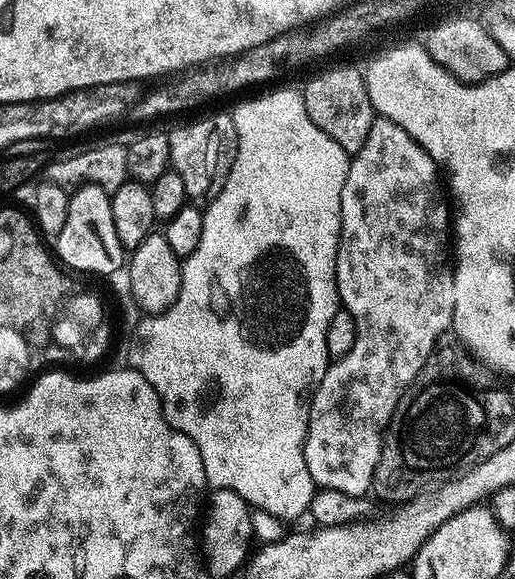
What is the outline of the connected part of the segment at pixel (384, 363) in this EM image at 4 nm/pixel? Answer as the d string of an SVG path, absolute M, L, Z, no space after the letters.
M375 118L374 124L368 132L368 141L351 158L350 168L344 181L344 189L340 197L340 213L342 214L342 236L338 242L338 256L336 257L336 285L341 306L356 321L356 341L352 349L344 357L333 360L326 368L320 385L314 391L310 401L310 420L308 421L308 433L304 441L304 461L308 465L308 473L312 473L312 481L318 489L336 489L340 493L365 496L374 485L374 470L380 461L382 452L382 440L386 434L386 428L390 425L390 418L402 399L402 394L414 384L416 373L428 361L428 357L439 346L441 337L445 331L451 330L454 321L454 302L456 301L456 289L454 288L454 269L452 266L452 207L448 202L444 183L438 180L440 168L434 162L434 158L423 149L400 125L396 125L390 119Z

